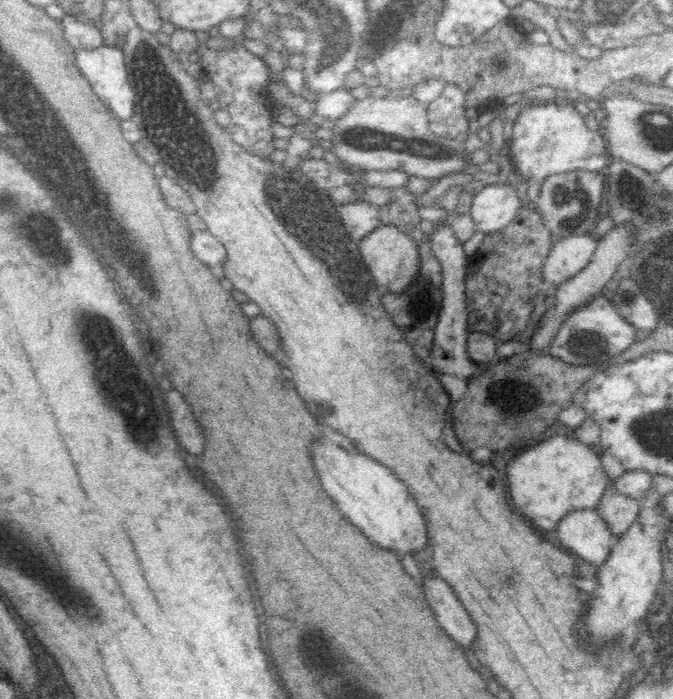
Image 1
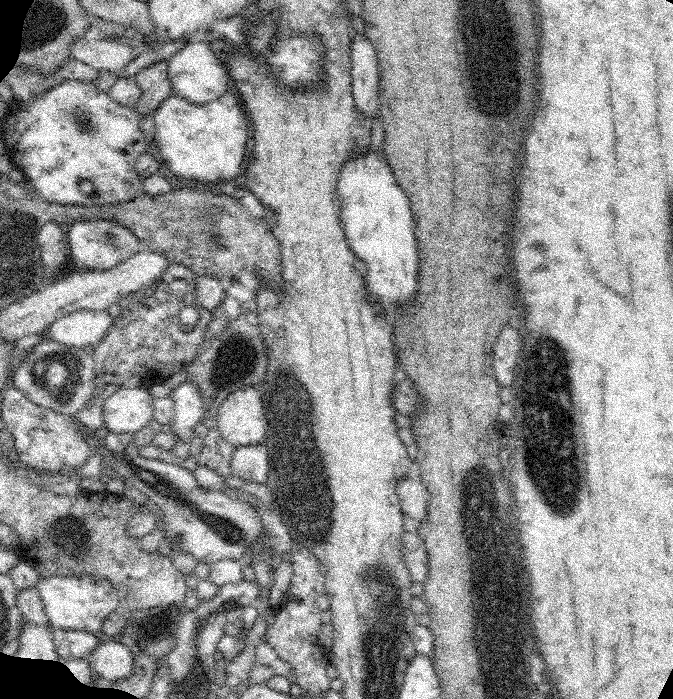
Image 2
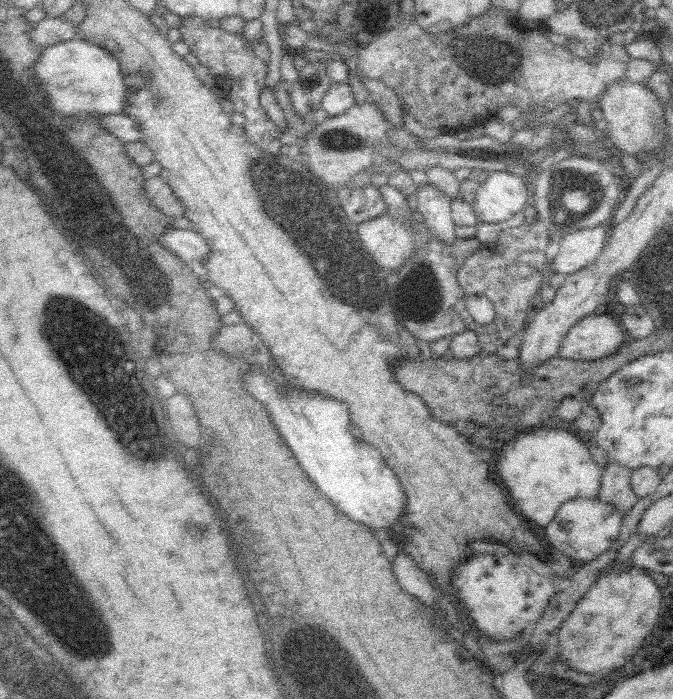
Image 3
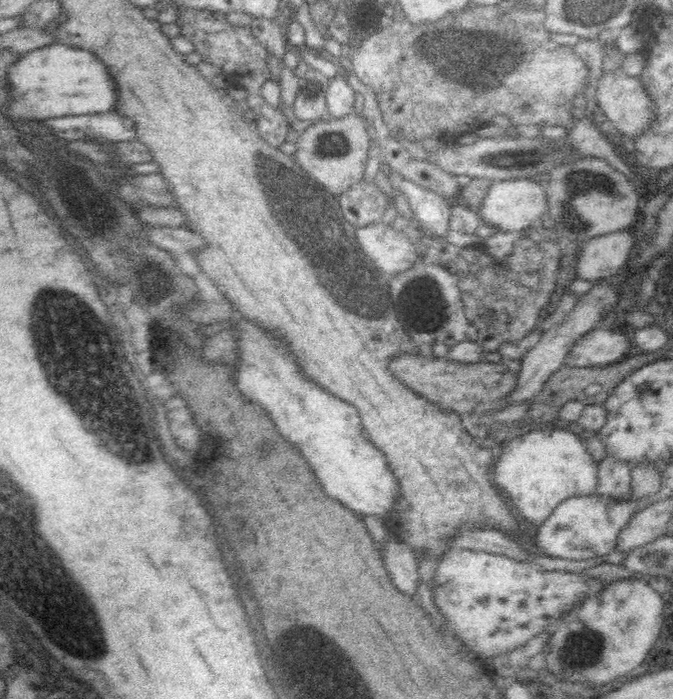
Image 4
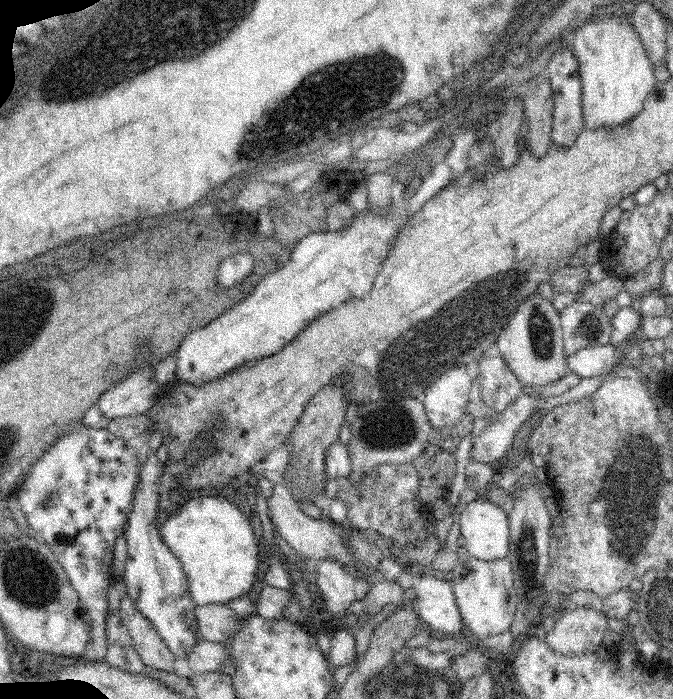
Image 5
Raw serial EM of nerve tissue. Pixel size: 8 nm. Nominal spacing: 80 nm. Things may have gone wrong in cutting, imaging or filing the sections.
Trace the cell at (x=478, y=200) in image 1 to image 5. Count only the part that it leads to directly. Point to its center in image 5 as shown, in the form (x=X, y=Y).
(x=485, y=527)

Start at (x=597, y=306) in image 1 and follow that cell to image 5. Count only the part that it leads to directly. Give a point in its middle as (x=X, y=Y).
(x=338, y=584)

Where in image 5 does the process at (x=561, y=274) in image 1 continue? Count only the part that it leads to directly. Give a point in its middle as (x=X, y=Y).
(x=434, y=601)

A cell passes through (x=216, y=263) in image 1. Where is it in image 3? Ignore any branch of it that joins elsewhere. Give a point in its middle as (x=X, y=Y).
(x=191, y=247)

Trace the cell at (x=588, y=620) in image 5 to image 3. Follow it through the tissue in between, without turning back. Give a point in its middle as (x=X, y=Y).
(x=636, y=122)

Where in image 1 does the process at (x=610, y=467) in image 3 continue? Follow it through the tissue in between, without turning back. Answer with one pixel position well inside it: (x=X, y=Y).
(x=619, y=512)

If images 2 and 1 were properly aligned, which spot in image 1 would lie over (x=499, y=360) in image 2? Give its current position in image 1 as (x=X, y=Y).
(x=189, y=416)

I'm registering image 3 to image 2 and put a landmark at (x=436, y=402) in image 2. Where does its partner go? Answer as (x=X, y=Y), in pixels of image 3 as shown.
(x=224, y=348)

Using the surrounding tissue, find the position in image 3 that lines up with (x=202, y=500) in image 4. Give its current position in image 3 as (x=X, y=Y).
(x=204, y=499)

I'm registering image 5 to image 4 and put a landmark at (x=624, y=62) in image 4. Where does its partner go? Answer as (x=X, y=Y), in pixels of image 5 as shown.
(x=609, y=646)

